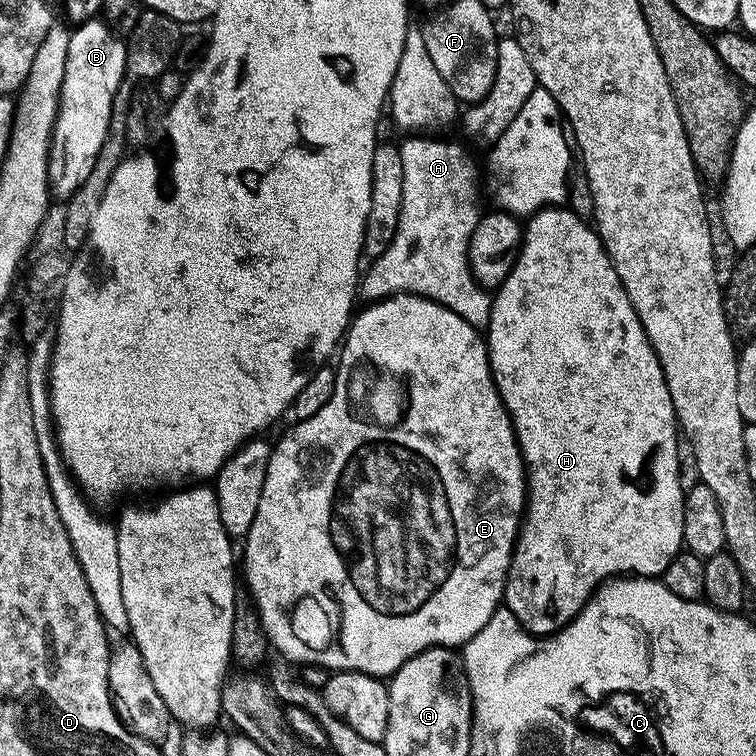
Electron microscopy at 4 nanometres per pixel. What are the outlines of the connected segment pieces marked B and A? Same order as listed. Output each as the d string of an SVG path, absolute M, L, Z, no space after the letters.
M93 22L81 24L73 31L70 42L70 59L66 62L66 82L62 82L60 113L52 135L52 149L48 155L48 183L53 197L61 196L67 202L83 186L85 178L92 173L96 155L108 137L112 121L112 107L120 89L125 87L128 75L128 45L107 24Z
M408 138L405 144L399 145L402 154L402 170L406 170L406 194L402 194L402 218L398 222L398 230L394 234L394 242L390 242L390 250L386 250L386 254L382 254L382 258L371 261L372 269L365 271L362 276L362 283L358 289L361 297L365 296L365 301L379 302L388 300L391 296L421 296L427 300L438 302L442 306L446 306L446 310L450 310L454 314L458 314L458 318L466 318L466 322L470 322L470 326L487 330L490 326L490 318L492 317L492 301L489 289L483 288L477 280L472 276L472 267L470 266L470 258L468 257L468 247L472 241L474 230L478 230L478 222L482 215L480 209L480 192L482 196L482 188L476 183L481 183L482 176L476 173L476 164L468 157L468 152L460 144L447 144L444 140L418 140L422 138Z

